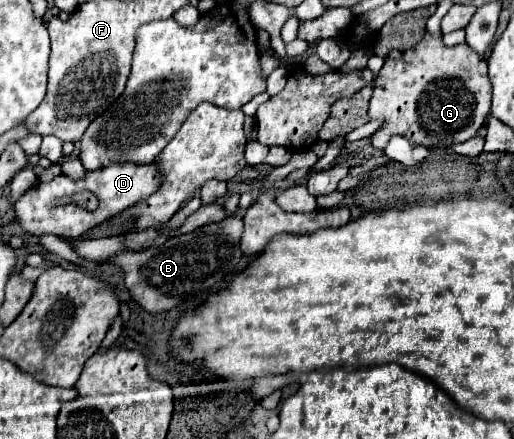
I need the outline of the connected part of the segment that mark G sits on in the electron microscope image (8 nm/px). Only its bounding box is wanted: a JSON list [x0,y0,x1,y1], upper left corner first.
[369,35,491,151]

